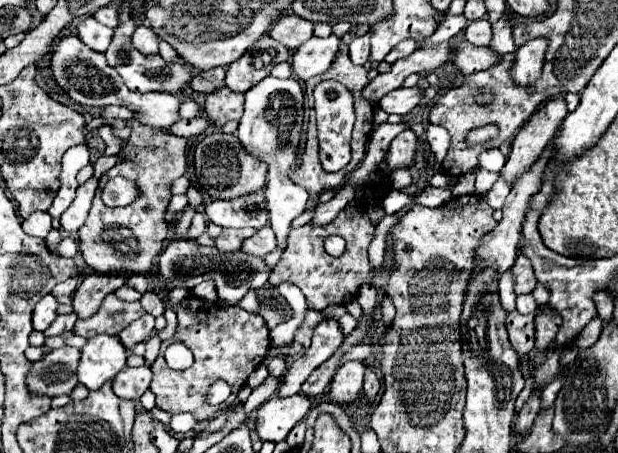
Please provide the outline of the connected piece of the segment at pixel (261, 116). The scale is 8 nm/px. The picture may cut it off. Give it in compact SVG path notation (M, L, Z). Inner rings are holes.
M265 77L245 93L245 111L237 127L237 137L249 155L269 165L265 197L269 209L269 223L277 235L277 245L281 249L287 247L287 233L291 221L307 209L309 199L307 191L289 179L291 169L295 169L301 131L303 131L303 89L297 79Z

